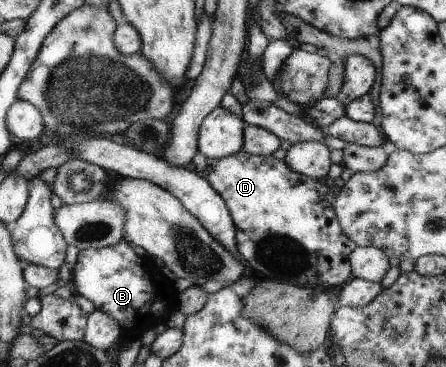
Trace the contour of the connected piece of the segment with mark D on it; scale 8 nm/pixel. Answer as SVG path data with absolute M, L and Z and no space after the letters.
M243 149L234 155L214 160L210 163L212 166L212 172L209 173L208 171L208 177L205 178L226 202L233 222L235 223L237 250L241 255L242 261L246 261L254 271L271 280L280 280L281 282L296 284L297 286L313 288L336 288L336 285L342 285L342 283L346 283L346 281L350 279L351 259L349 257L357 245L346 235L341 223L339 222L339 217L336 215L333 207L335 194L330 191L330 182L315 180L311 177L305 176L304 174L296 173L288 167L288 164L284 159L279 160L278 158L273 157L273 155L257 156L256 154L249 154L248 152L245 152Z

